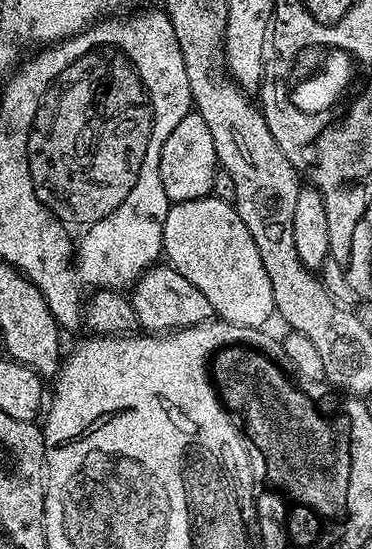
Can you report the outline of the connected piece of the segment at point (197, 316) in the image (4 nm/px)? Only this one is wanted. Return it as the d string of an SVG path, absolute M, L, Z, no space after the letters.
M154 265L142 273L131 288L131 302L137 322L149 333L172 333L185 327L198 327L214 318L214 311L203 293L170 265Z

